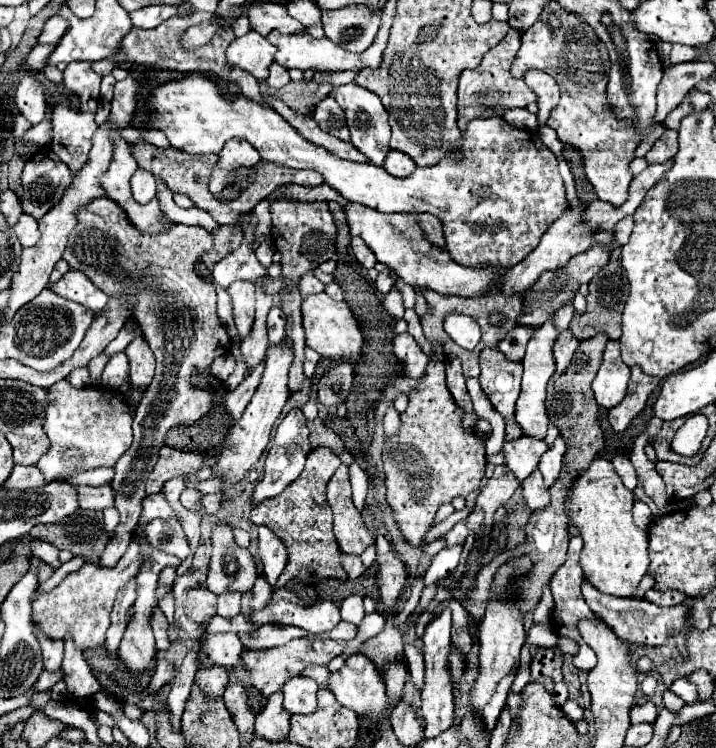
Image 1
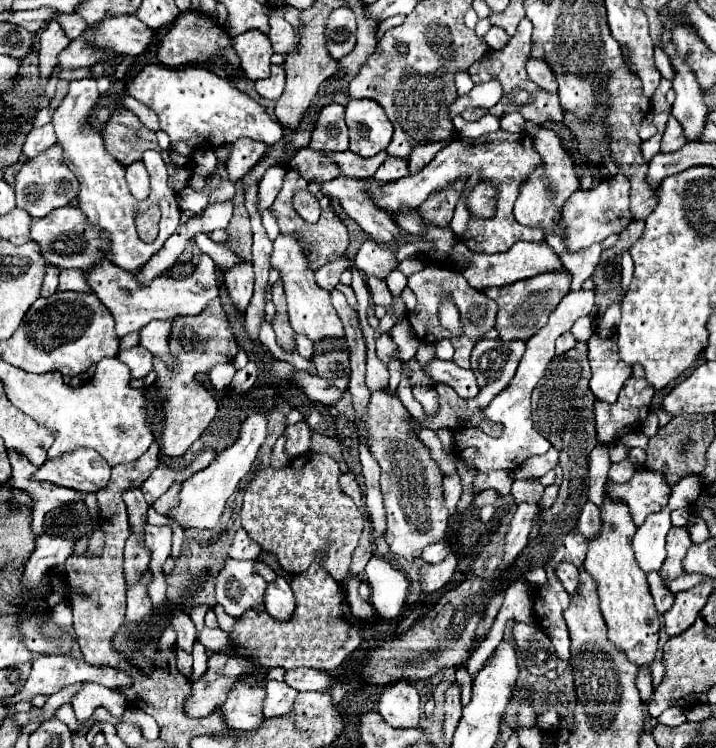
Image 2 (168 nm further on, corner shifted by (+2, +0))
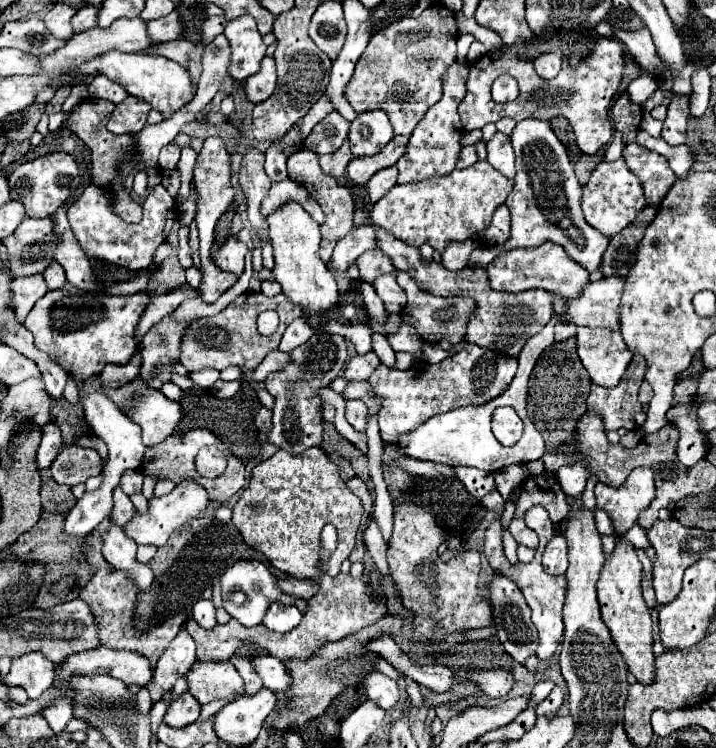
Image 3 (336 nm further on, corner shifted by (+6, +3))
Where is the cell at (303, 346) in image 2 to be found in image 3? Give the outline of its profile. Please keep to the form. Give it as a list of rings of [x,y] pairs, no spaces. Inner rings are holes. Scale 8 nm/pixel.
[[[296,318],[284,332],[282,342],[278,346],[280,352],[292,352],[296,346],[308,342],[308,338],[314,334],[314,328],[306,322],[306,318]]]

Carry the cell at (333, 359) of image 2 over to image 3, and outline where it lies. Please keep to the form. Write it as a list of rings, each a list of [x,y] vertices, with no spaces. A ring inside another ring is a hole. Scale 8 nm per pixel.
[[[316,332],[304,346],[290,352],[290,362],[266,376],[266,390],[272,394],[274,408],[272,420],[274,428],[270,432],[270,442],[288,452],[304,452],[306,448],[320,446],[323,437],[323,406],[318,390],[326,388],[334,378],[338,378],[346,366],[348,350],[342,336]]]

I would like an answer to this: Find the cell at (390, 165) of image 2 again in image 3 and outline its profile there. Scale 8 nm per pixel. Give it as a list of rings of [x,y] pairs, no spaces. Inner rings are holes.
[[[392,166],[388,170],[376,172],[370,178],[370,182],[366,184],[366,190],[368,190],[368,196],[370,196],[372,204],[376,204],[396,184],[396,176],[398,176],[398,170],[396,170],[396,166]]]

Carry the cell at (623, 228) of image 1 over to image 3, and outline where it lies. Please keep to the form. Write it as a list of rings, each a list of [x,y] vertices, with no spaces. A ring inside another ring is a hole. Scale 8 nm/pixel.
[[[536,118],[518,122],[510,140],[516,154],[516,184],[506,198],[506,206],[512,214],[512,234],[508,238],[510,250],[554,242],[560,244],[568,256],[580,262],[588,272],[600,270],[608,238],[598,230],[592,230],[592,226],[588,226],[584,220],[580,208],[582,186],[574,176],[574,168],[564,144],[556,138],[548,122]]]

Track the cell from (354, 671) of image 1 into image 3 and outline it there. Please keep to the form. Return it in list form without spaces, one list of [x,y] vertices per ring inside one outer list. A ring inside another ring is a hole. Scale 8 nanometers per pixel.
[[[254,656],[252,666],[262,678],[264,688],[268,690],[286,690],[290,686],[290,676],[284,664],[274,656]]]

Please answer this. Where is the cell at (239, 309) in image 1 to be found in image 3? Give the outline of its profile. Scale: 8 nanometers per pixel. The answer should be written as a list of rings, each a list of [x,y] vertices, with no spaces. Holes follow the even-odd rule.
[[[238,234],[228,236],[226,242],[212,252],[212,262],[220,268],[220,270],[228,270],[234,274],[242,274],[244,272],[244,256],[246,256],[248,248],[246,244],[238,238]]]

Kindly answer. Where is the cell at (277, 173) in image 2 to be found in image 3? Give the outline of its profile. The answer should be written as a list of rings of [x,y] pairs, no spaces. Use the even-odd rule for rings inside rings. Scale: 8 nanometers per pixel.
[[[274,140],[270,144],[270,148],[266,150],[264,168],[266,168],[266,174],[270,176],[272,182],[280,182],[280,180],[288,178],[288,172],[286,172],[286,154],[284,154],[282,140]]]

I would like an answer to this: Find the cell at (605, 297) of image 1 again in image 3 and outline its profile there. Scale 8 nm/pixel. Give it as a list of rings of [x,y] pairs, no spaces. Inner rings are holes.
[[[648,206],[644,208],[640,214],[640,218],[636,218],[634,224],[626,226],[620,234],[616,234],[610,244],[608,250],[604,254],[604,262],[602,262],[602,272],[604,276],[628,276],[630,268],[636,262],[636,252],[638,252],[638,244],[644,236],[644,230],[648,228],[648,224],[654,220],[658,208]]]

